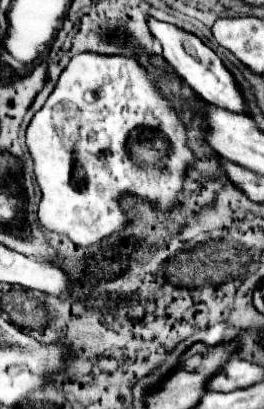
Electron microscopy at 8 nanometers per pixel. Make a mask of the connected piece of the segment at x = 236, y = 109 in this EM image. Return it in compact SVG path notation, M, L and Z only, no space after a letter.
M148 17L148 27L150 27L152 35L162 43L162 57L182 75L182 79L186 79L186 83L194 91L198 91L208 103L212 103L216 107L228 109L232 113L248 113L246 97L244 97L238 81L234 79L234 75L220 61L220 57L210 47L206 47L194 33L190 33L178 25L162 23L154 17Z

